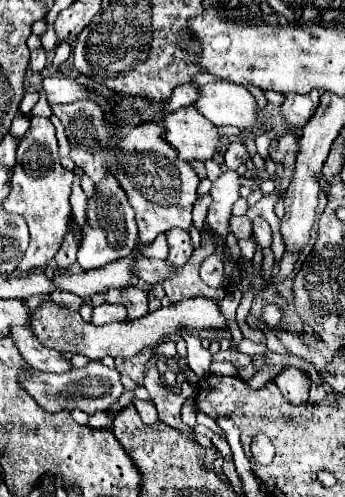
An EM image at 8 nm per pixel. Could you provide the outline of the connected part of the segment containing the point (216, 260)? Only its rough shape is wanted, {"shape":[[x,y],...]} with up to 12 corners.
{"shape":[[222,251],[210,255],[200,267],[200,279],[220,287],[224,277]]}

